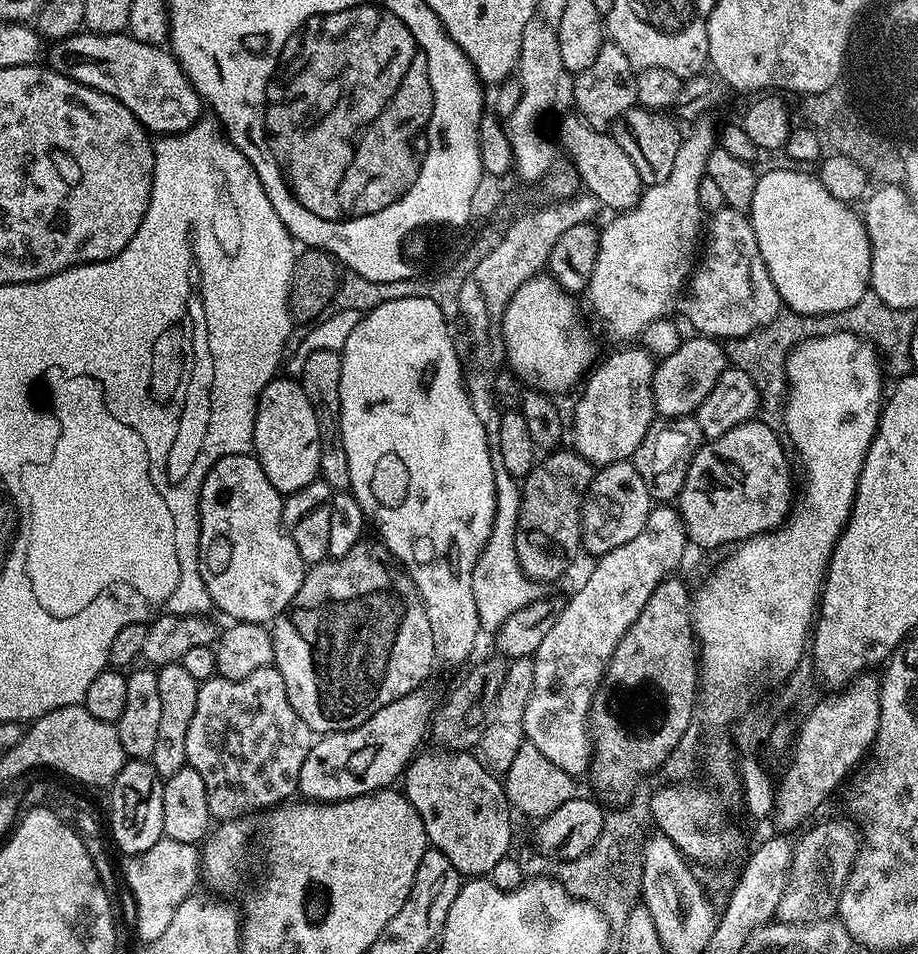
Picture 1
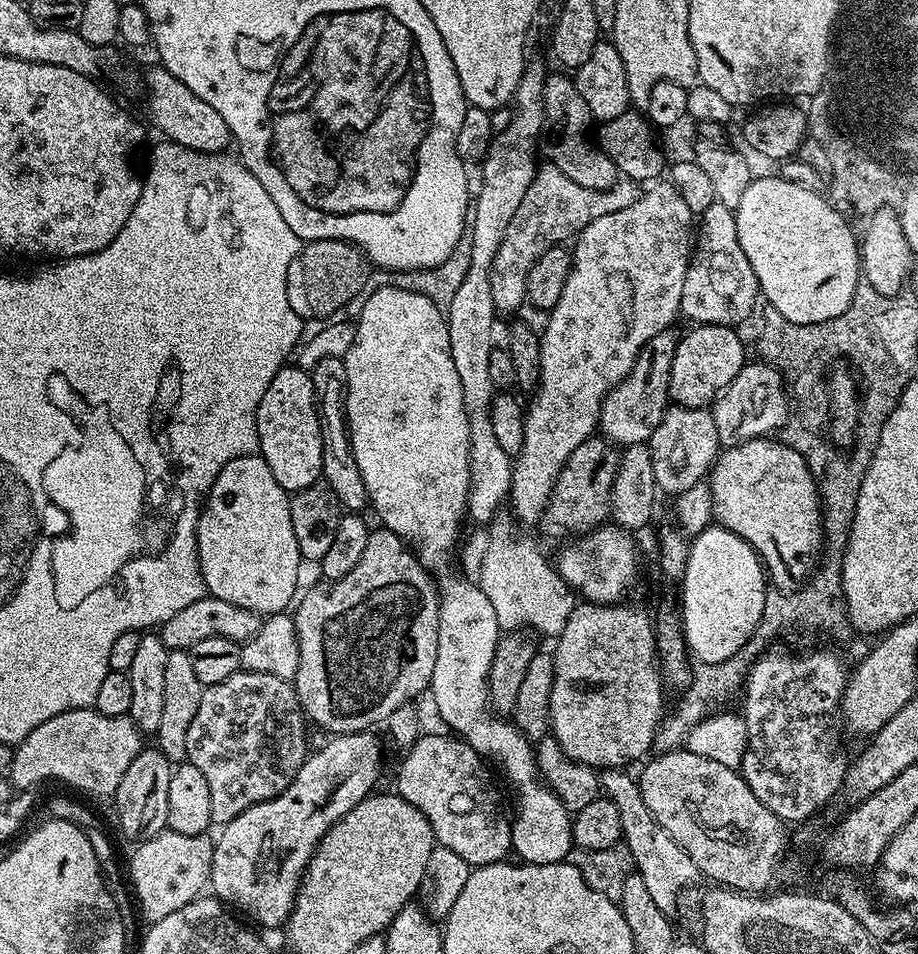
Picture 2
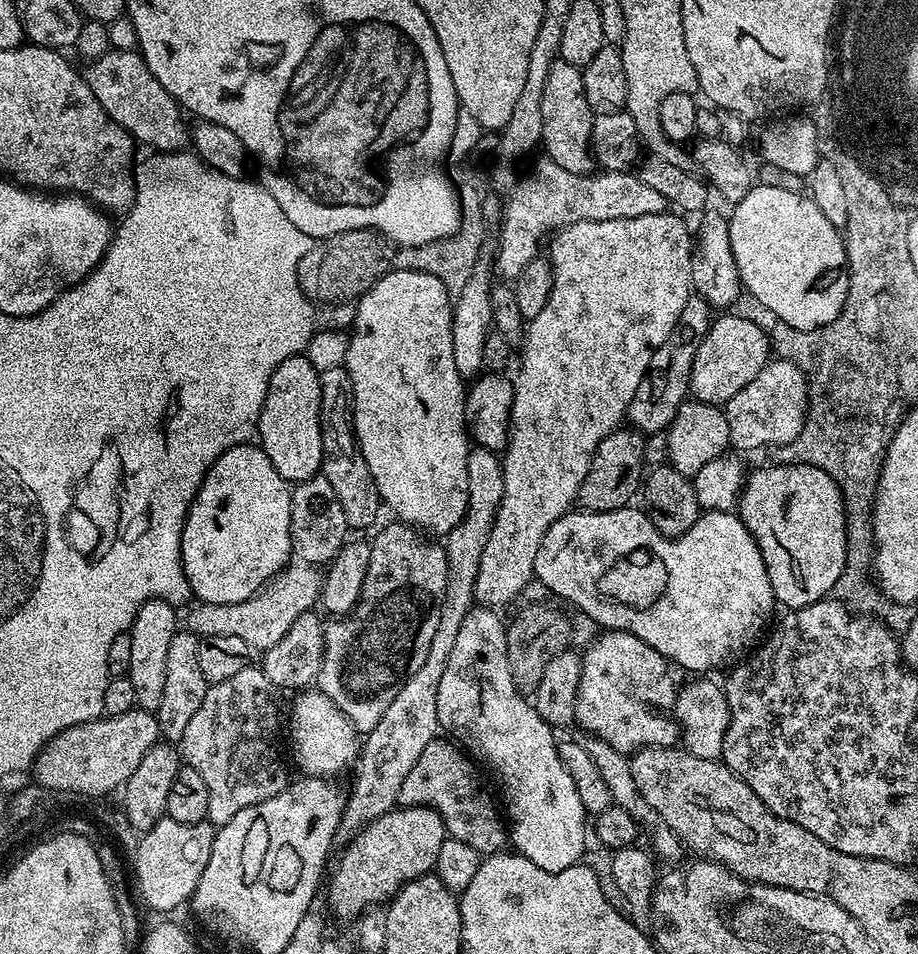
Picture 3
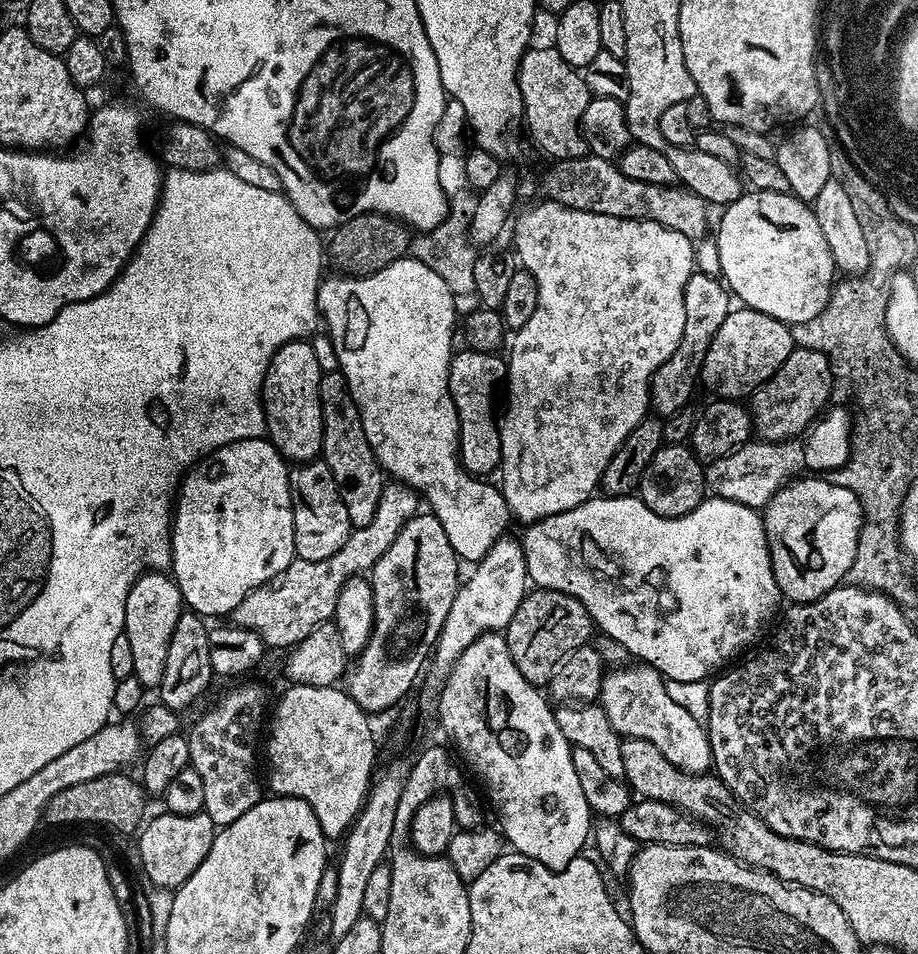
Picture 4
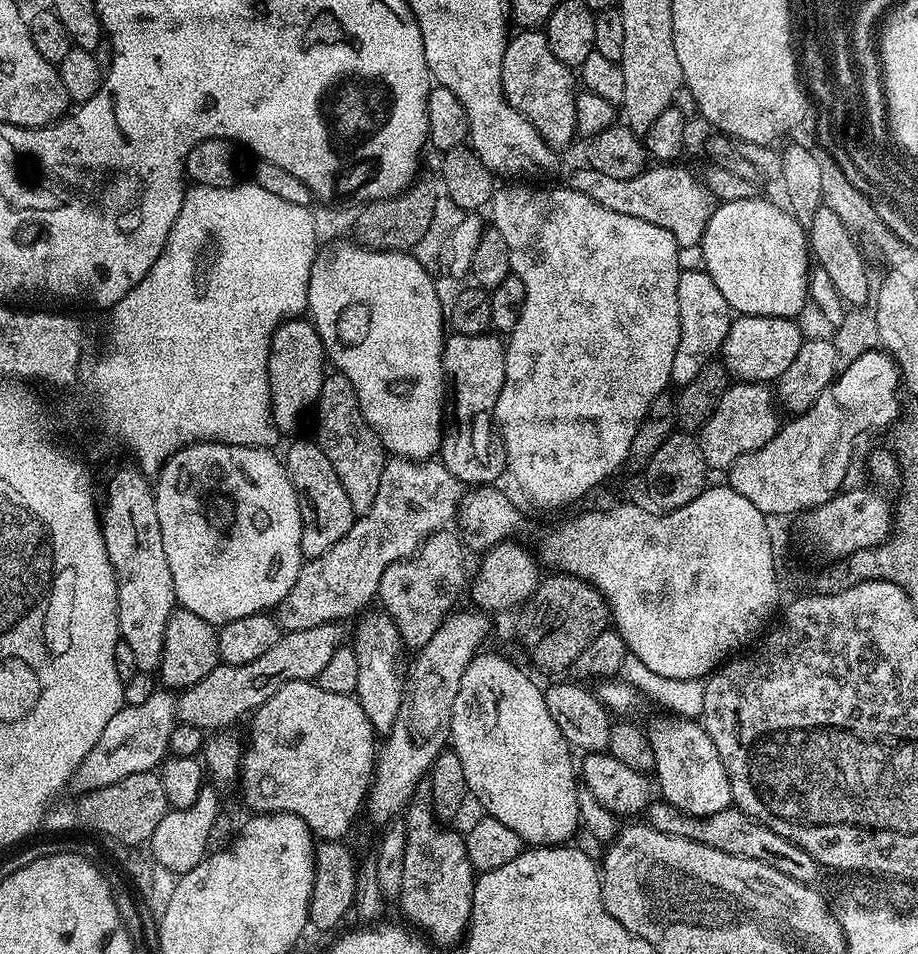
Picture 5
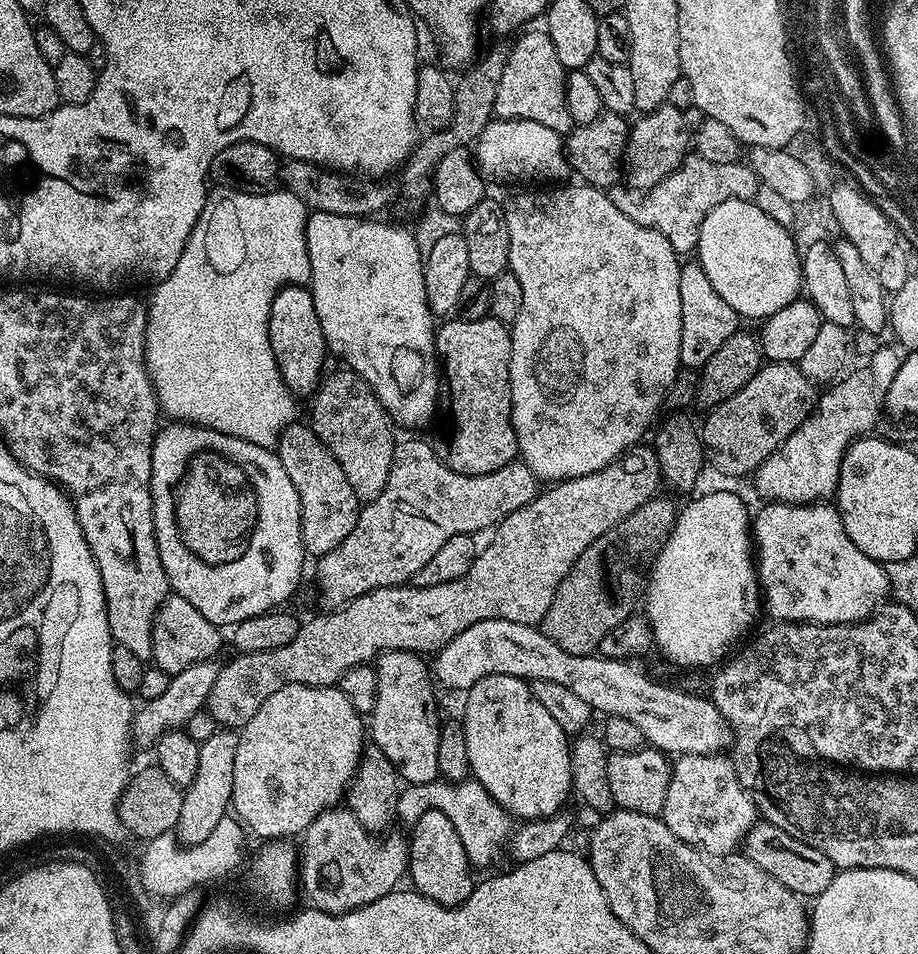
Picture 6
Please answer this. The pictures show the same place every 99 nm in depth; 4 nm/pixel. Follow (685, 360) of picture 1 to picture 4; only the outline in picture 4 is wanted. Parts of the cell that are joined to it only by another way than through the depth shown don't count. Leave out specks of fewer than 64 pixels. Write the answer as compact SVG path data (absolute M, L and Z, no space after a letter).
M733 307L729 311L726 322L718 326L718 334L714 334L714 342L710 342L710 350L706 350L699 383L703 387L705 384L713 392L713 397L743 401L751 397L757 388L761 388L778 371L782 362L790 358L793 347L794 341L789 325L753 308Z

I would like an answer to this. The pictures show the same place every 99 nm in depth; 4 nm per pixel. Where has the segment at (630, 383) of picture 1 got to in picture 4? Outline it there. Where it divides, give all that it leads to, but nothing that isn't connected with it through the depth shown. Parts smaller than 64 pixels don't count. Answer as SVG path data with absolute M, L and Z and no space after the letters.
M693 271L690 282L686 282L684 305L686 306L686 330L682 330L682 342L678 342L678 350L652 376L650 385L650 408L657 417L673 416L678 410L689 407L692 391L698 388L702 362L706 358L706 350L710 350L710 342L714 342L714 334L718 334L718 326L726 322L730 311L730 293L717 277Z

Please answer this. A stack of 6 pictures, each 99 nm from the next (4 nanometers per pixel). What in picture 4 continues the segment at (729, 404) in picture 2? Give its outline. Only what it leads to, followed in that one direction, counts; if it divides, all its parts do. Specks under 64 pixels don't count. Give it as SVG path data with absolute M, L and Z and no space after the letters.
M793 347L790 358L786 358L778 371L750 397L750 415L755 435L761 441L784 441L799 437L828 404L826 402L832 392L832 384L832 367L826 354L813 348Z

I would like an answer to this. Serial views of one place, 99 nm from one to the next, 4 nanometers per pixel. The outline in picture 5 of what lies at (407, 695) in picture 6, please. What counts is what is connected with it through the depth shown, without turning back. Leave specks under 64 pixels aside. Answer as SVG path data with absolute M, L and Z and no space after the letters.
M370 611L359 617L361 620L356 628L356 637L350 640L350 647L358 658L358 686L354 695L362 710L366 710L366 718L370 718L373 730L377 734L387 734L391 732L404 701L406 672L404 668L400 669L402 641L400 631L387 612Z

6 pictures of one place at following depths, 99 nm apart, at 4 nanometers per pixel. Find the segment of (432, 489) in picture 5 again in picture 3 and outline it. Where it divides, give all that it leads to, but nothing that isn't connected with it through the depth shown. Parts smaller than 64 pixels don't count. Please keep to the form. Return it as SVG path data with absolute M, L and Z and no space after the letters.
M292 562L276 573L263 588L242 602L229 604L197 603L196 609L188 616L187 631L201 638L233 637L242 642L253 653L262 654L274 646L298 622L302 614L317 607L322 591L322 572L311 564Z

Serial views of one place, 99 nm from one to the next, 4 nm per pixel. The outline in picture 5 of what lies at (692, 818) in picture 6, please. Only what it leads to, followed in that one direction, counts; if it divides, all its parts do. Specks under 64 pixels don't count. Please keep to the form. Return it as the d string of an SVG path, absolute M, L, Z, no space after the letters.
M672 718L650 736L654 776L664 780L664 792L669 804L697 818L713 816L733 807L730 778L710 734L706 734L703 723L695 719Z

